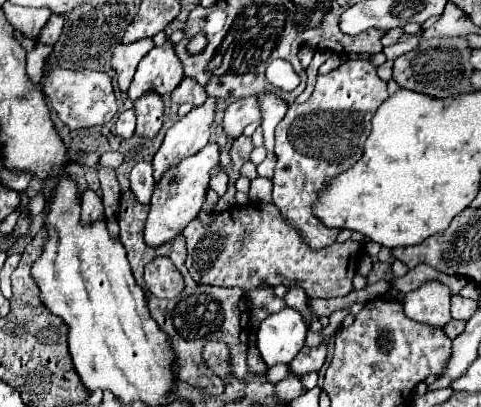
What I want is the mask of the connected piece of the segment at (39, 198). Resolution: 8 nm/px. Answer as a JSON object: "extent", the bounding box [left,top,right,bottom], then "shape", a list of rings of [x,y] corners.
{"extent":[28,191,46,217],"shape":[[[41,191],[33,199],[30,200],[28,204],[28,211],[33,217],[35,217],[43,211],[45,204],[46,198],[44,193]]]}

